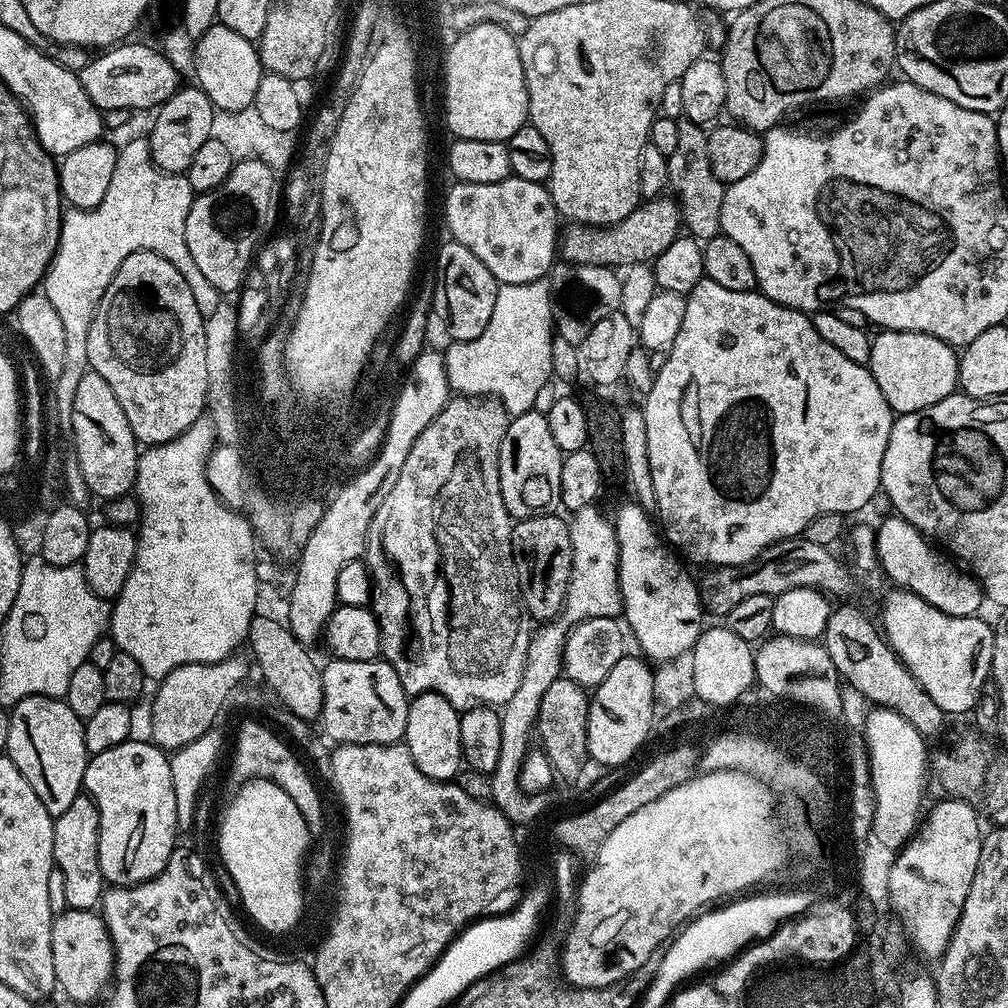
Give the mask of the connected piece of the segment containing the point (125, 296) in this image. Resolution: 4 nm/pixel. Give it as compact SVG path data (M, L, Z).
M135 252L122 261L96 304L90 334L86 334L88 367L114 390L114 398L118 398L118 406L122 406L126 422L130 422L130 430L141 445L170 442L205 413L208 390L204 319L186 278L174 270L174 262L166 262L153 252Z

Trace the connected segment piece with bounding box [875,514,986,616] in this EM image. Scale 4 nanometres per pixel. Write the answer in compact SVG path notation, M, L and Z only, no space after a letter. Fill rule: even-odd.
M889 514L875 531L879 571L884 571L896 583L893 585L897 589L918 594L918 598L951 616L974 616L981 611L980 603L985 603L986 597L979 580L953 563L933 541L910 526L910 522Z

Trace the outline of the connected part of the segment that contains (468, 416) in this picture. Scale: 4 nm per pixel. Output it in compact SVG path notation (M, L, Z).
M457 395L449 399L448 405L438 414L438 418L434 418L434 422L430 422L430 426L426 426L422 434L418 434L414 446L410 446L410 452L406 454L406 460L402 462L402 470L394 482L394 490L386 494L382 506L378 506L370 522L368 542L362 557L368 568L374 568L375 574L380 578L380 590L378 594L371 594L370 602L378 602L380 608L386 608L382 610L382 614L386 612L384 622L377 622L380 627L380 656L387 660L390 666L394 666L409 697L420 696L424 692L437 692L457 710L472 708L475 704L503 706L506 702L510 702L510 698L514 698L514 690L518 690L522 682L522 670L528 661L528 645L534 640L534 636L531 636L534 624L528 613L524 611L524 599L520 596L516 563L512 557L514 520L509 516L502 502L500 489L500 451L509 419L509 412L495 398Z

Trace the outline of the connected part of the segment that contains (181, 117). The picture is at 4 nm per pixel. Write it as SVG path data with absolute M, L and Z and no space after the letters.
M181 86L167 102L159 105L155 113L156 121L152 124L152 133L147 133L152 161L162 172L187 173L190 161L201 148L202 142L211 140L210 126L214 113L212 103L199 86L191 87Z

